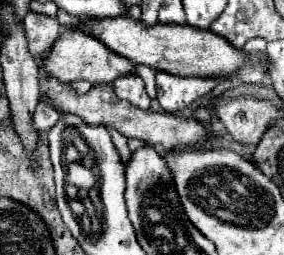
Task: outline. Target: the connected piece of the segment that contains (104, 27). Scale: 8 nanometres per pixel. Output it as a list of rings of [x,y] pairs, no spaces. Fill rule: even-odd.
[[[118,16],[118,18],[94,18],[90,22],[78,24],[78,28],[94,38],[98,38],[106,48],[112,52],[132,60],[134,64],[146,64],[154,70],[162,70],[176,76],[222,76],[230,74],[232,70],[240,68],[244,64],[244,52],[234,48],[230,42],[226,42],[222,36],[210,32],[192,28],[188,24],[154,24],[146,26],[142,20],[134,20],[130,16]]]

